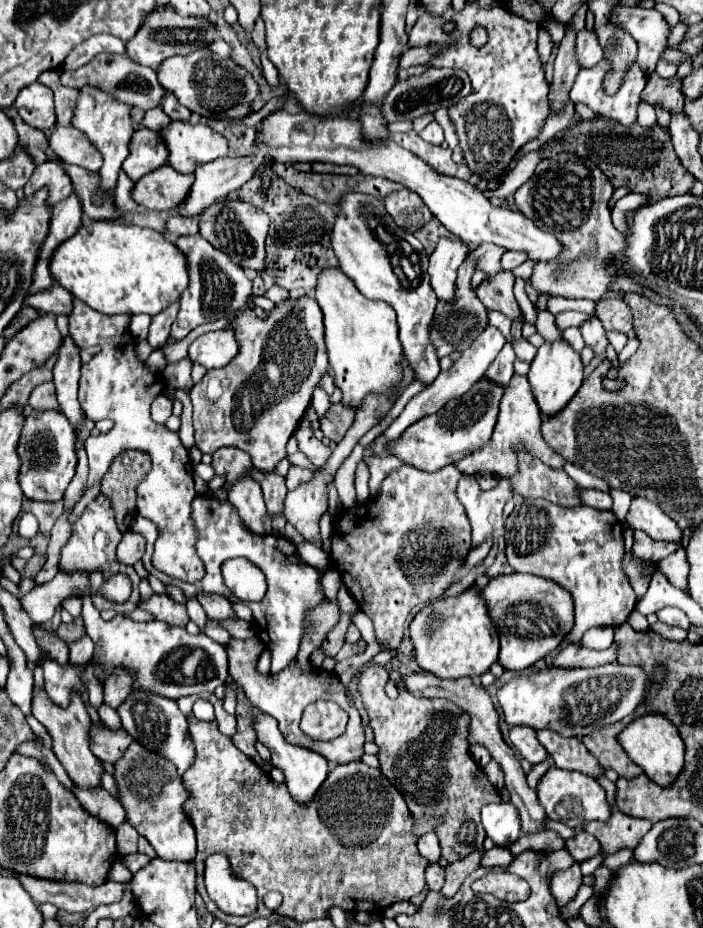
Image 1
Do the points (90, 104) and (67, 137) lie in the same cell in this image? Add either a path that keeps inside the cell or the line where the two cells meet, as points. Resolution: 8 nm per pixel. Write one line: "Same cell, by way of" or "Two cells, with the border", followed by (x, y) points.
Two cells, with the border (72, 125), (81, 133), (84, 133), (88, 140), (96, 147), (96, 150), (100, 152), (103, 164), (97, 173)

